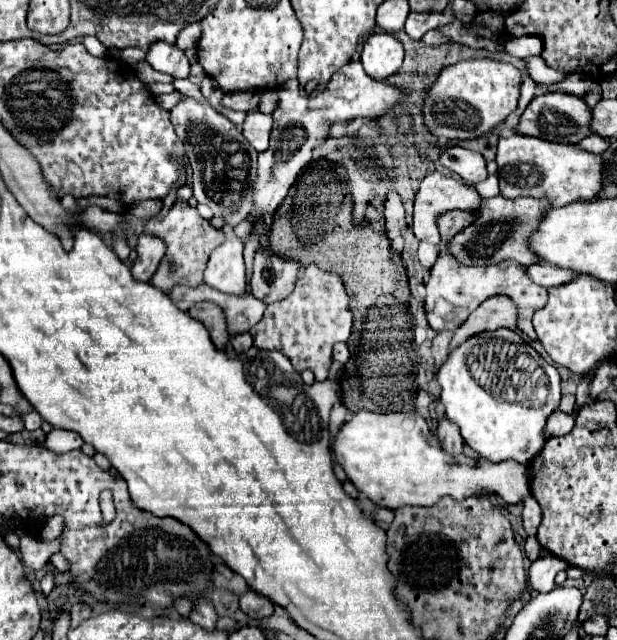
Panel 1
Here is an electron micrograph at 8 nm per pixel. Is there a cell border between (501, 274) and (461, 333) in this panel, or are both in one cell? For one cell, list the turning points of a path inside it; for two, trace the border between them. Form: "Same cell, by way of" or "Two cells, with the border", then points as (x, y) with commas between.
Two cells, with the border (454, 332), (460, 325), (466, 322), (466, 319), (484, 301), (490, 300), (490, 297), (506, 296), (509, 297), (509, 300), (513, 301), (514, 305)

